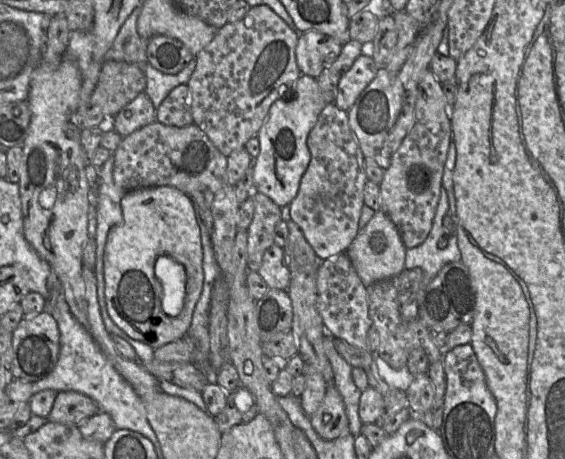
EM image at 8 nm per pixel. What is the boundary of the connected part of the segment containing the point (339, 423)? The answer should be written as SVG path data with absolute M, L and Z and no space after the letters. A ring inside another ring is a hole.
M329 385L317 411L310 417L316 433L325 440L334 440L348 432L345 404L335 385Z

